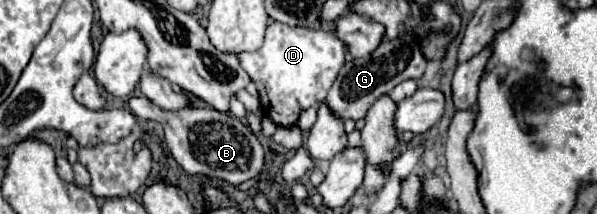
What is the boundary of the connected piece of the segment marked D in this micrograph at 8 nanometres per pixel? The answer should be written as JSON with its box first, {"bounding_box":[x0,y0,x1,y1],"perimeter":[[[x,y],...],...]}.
{"bounding_box":[237,21,345,127],"perimeter":[[[273,21],[267,27],[265,41],[257,51],[243,51],[237,55],[241,67],[257,85],[261,107],[269,119],[279,127],[293,127],[299,113],[323,103],[331,89],[331,67],[345,65],[345,43],[335,35],[335,27],[301,29]]]}

